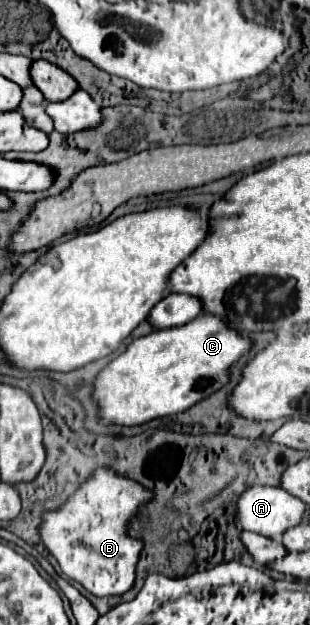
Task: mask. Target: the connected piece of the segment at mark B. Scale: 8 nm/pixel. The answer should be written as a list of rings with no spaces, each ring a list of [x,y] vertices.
[[[110,466],[98,468],[58,510],[44,510],[38,528],[40,540],[58,560],[64,576],[80,582],[90,594],[124,594],[134,586],[136,564],[144,548],[142,542],[128,536],[130,518],[138,516],[138,508],[152,498],[154,492],[136,480],[118,476]]]

